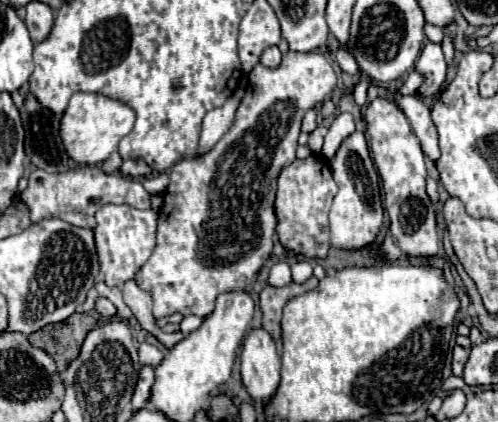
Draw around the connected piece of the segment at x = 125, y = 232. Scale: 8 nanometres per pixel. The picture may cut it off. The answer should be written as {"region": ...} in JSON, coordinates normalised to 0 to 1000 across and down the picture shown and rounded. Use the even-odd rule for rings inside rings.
{"region":[[[209,486],[193,500],[189,571],[197,595],[201,642],[213,656],[213,675],[245,680],[253,666],[269,661],[289,618],[297,618],[313,581],[313,500],[281,500],[261,486]]]}

